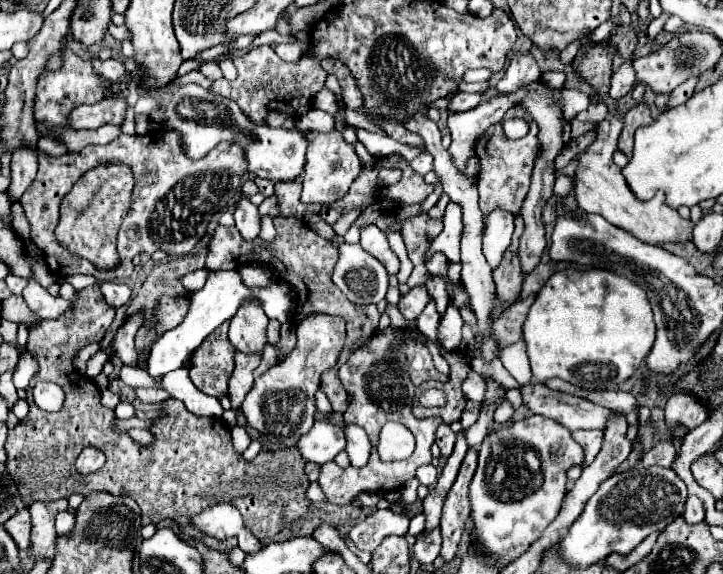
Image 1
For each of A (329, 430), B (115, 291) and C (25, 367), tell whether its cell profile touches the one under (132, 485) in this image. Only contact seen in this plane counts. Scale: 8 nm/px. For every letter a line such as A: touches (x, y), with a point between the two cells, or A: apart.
A: touches (301, 454)
B: touches (105, 298)
C: touches (36, 362)

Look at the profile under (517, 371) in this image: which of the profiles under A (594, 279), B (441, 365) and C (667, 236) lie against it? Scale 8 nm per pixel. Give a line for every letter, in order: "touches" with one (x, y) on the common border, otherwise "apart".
A: touches (528, 360)
B: apart
C: apart

